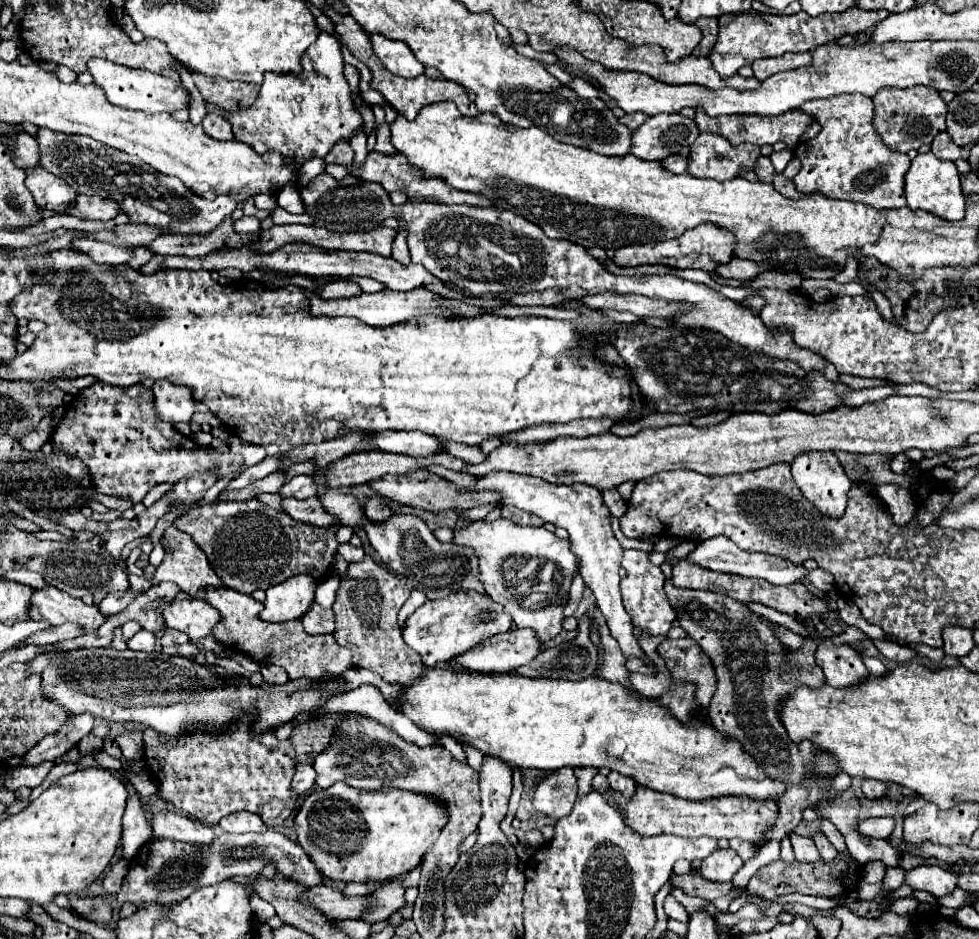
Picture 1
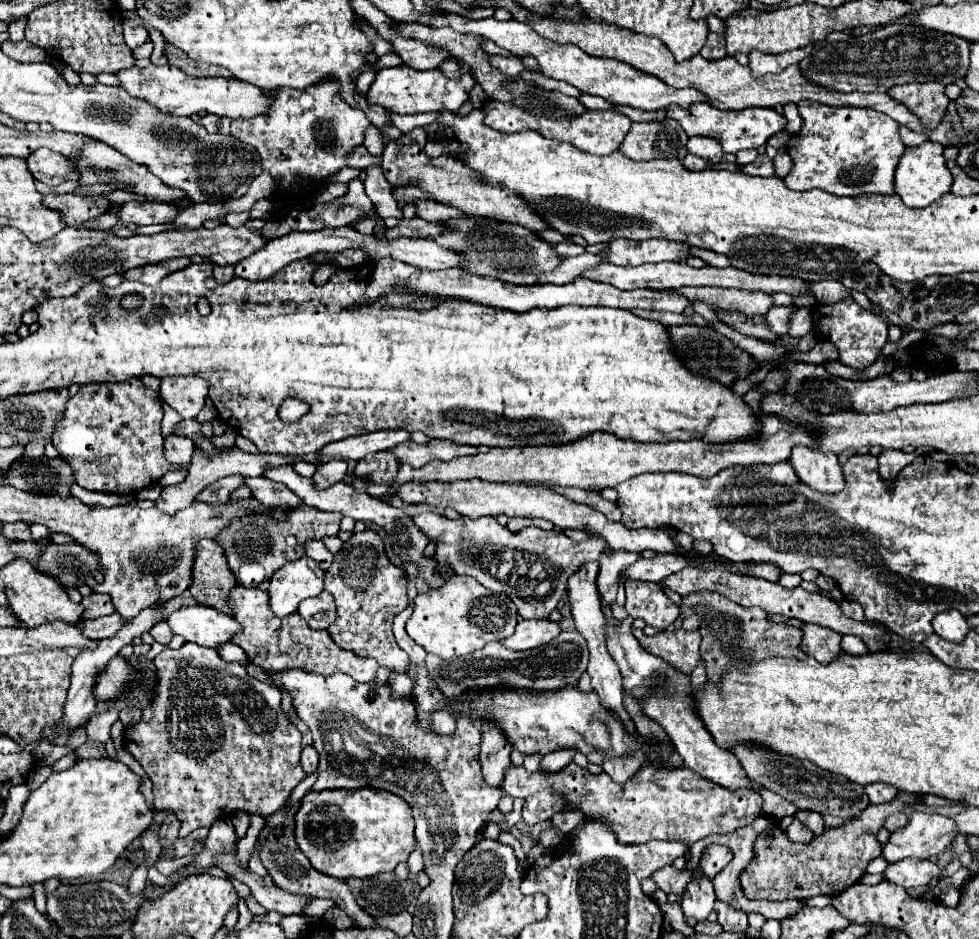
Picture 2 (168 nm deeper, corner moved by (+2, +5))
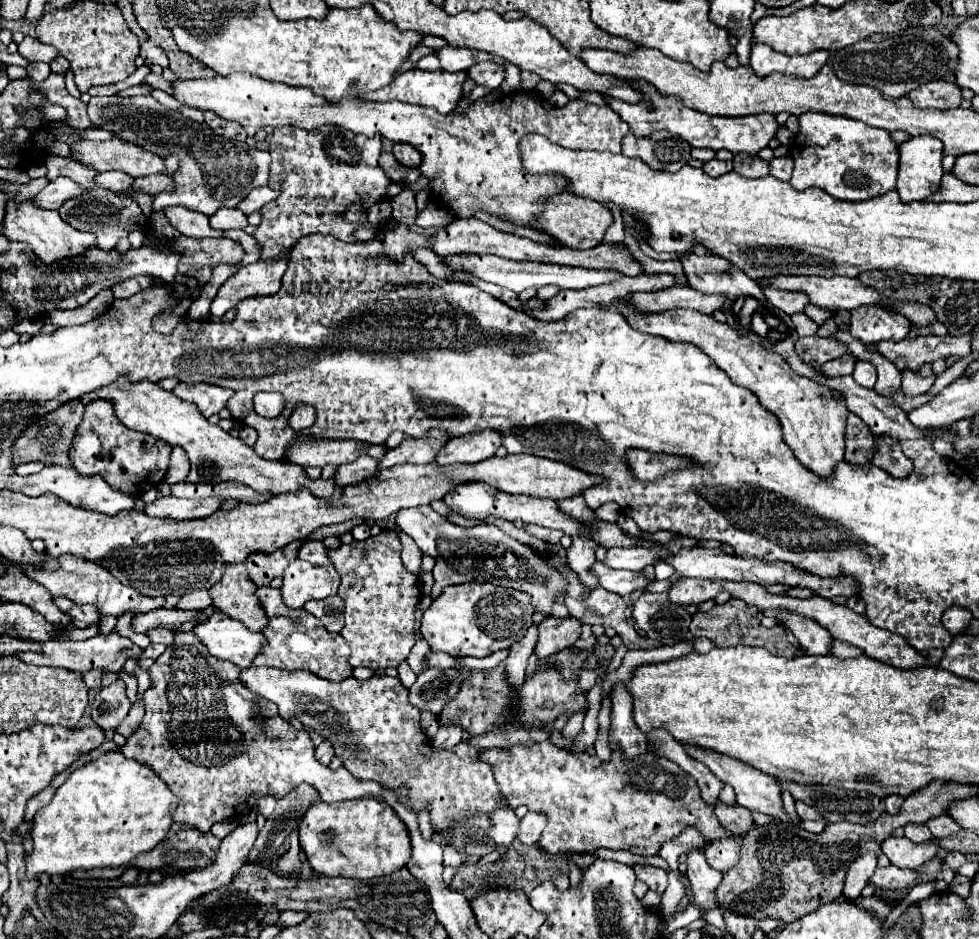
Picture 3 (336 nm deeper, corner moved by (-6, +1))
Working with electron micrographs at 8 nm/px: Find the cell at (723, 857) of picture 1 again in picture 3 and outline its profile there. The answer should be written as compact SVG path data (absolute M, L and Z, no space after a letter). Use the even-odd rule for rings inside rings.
M735 837L713 839L705 847L705 857L713 869L725 873L739 861L739 841Z

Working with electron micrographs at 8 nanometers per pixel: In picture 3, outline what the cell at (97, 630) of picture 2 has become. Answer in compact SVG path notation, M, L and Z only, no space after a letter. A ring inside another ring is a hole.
M157 609L153 613L147 613L145 617L133 617L131 627L133 631L145 633L153 627L165 627L165 629L177 629L181 623L195 621L205 623L209 617L203 615L203 611L181 611L181 609Z

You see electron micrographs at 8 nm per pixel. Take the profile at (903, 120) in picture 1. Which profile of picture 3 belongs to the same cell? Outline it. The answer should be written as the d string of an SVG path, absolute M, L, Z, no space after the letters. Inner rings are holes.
M929 81L917 89L913 89L913 93L909 93L909 99L913 101L915 107L927 109L955 109L961 105L961 89L955 83L947 83L947 81Z

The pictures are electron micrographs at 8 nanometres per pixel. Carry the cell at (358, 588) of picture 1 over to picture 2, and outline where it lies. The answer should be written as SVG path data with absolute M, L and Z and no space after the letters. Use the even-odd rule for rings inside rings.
M375 531L353 533L353 537L343 543L325 573L325 591L329 591L337 603L337 619L327 629L333 641L359 657L373 657L389 671L405 673L409 655L395 643L391 627L395 615L407 607L407 577L385 557L383 541Z

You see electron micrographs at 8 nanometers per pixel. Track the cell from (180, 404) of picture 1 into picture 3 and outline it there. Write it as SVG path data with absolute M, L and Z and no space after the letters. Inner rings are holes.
M179 383L173 389L173 393L179 399L197 405L197 409L205 417L211 417L213 413L219 413L225 407L227 399L233 395L231 389L209 385L209 383Z

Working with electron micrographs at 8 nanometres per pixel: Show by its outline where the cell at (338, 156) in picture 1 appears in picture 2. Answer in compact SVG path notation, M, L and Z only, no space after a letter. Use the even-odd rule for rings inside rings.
M357 145L347 153L347 167L355 167L355 169L365 169L373 163L373 157L369 155L369 151L365 149L365 145Z

